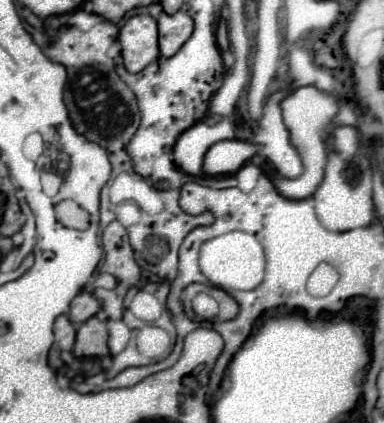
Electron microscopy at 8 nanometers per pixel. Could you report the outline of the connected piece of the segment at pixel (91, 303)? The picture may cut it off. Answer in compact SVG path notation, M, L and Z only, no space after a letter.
M84 291L84 293L80 293L80 295L70 303L68 319L72 319L72 323L84 323L86 319L94 317L98 311L100 311L98 299L96 299L92 293Z

